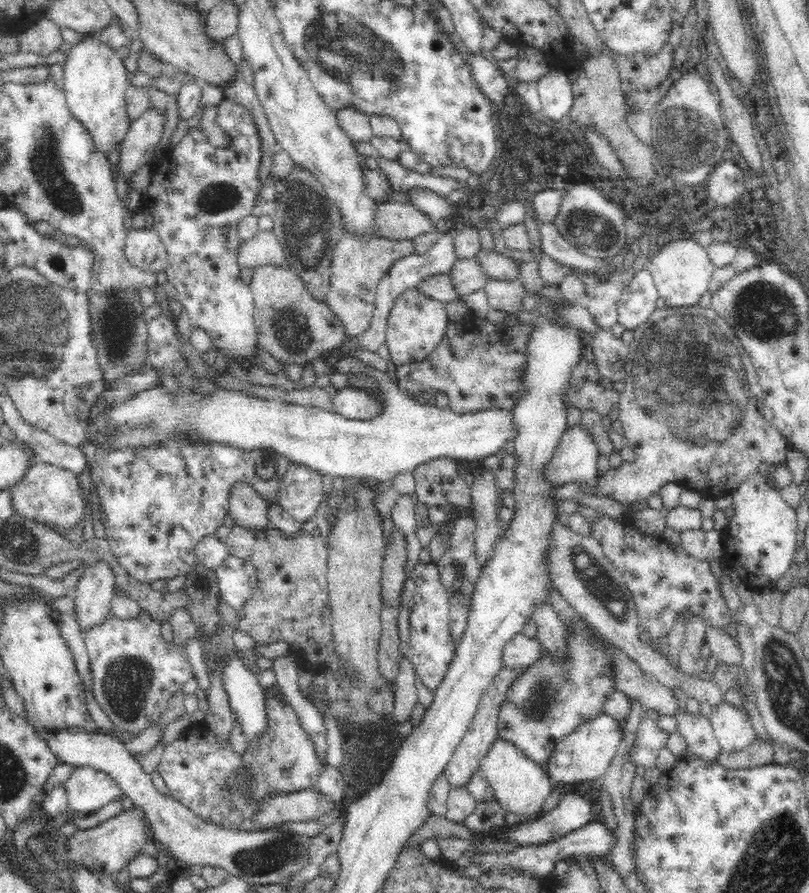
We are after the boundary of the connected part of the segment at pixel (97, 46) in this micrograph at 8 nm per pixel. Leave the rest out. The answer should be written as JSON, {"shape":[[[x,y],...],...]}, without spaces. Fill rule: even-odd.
{"shape":[[[88,36],[72,48],[63,66],[63,89],[69,111],[88,133],[90,147],[100,158],[106,158],[114,148],[120,150],[133,121],[126,104],[130,81],[122,60],[106,43]]]}

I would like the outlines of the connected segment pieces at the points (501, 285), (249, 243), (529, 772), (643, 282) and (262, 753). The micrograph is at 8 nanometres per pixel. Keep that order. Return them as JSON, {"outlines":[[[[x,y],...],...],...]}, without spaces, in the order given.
{"outlines":[[[[519,278],[487,279],[482,290],[486,293],[491,308],[507,313],[523,312],[524,297],[530,294]]],[[[259,231],[250,240],[241,241],[236,248],[239,267],[252,268],[272,264],[286,267],[285,251],[273,231]]],[[[500,736],[492,740],[486,756],[481,760],[478,773],[488,781],[493,790],[493,798],[500,805],[507,806],[511,812],[525,820],[531,820],[541,813],[541,806],[554,787],[544,765],[530,758],[511,740]]],[[[643,268],[633,276],[626,287],[623,287],[616,309],[618,324],[621,324],[624,330],[634,330],[644,324],[657,308],[658,298],[652,275]]],[[[267,698],[267,715],[269,720],[268,732],[261,740],[259,753],[252,757],[250,749],[245,754],[246,757],[240,759],[231,747],[220,749],[214,741],[214,736],[208,731],[204,721],[199,724],[190,724],[181,735],[174,741],[164,745],[160,762],[157,766],[158,774],[162,776],[169,788],[169,795],[178,802],[187,806],[196,816],[202,820],[207,820],[215,825],[236,828],[252,814],[254,804],[264,796],[264,794],[289,793],[314,788],[320,776],[320,763],[316,759],[314,747],[304,735],[302,727],[298,725],[296,713],[288,703]]]]}

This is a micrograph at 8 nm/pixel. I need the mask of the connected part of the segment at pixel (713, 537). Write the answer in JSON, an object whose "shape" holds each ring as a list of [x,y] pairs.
{"shape":[[[682,530],[679,532],[682,548],[700,561],[711,561],[724,555],[722,537],[715,530]]]}

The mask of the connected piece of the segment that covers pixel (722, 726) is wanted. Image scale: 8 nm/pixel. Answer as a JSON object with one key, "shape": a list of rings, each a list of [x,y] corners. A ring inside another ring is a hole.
{"shape":[[[724,701],[714,709],[712,714],[713,717],[709,719],[709,723],[723,751],[738,752],[757,740],[749,715],[744,708],[736,708]]]}

